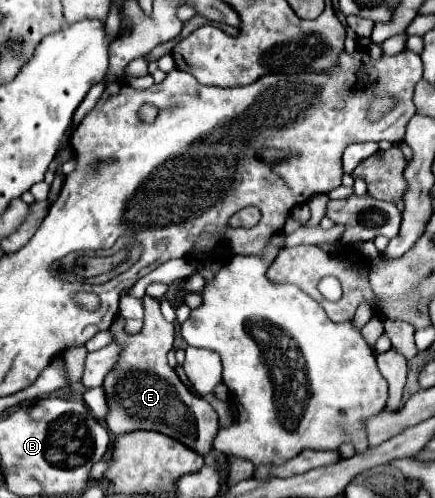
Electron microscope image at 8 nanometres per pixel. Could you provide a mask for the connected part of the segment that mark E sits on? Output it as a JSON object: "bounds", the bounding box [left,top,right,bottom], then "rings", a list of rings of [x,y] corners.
{"bounds":[105,295,219,455],"rings":[[[145,295],[145,325],[137,335],[127,335],[123,331],[125,321],[117,317],[111,325],[111,333],[115,341],[121,343],[125,349],[115,365],[115,369],[105,377],[105,393],[109,401],[109,415],[107,427],[111,433],[121,435],[135,429],[151,429],[165,433],[189,449],[195,449],[199,455],[209,455],[213,449],[213,441],[219,433],[219,419],[213,407],[201,399],[199,395],[191,393],[177,373],[167,363],[167,353],[173,347],[175,339],[175,325],[165,321],[159,309],[159,301]]]}

